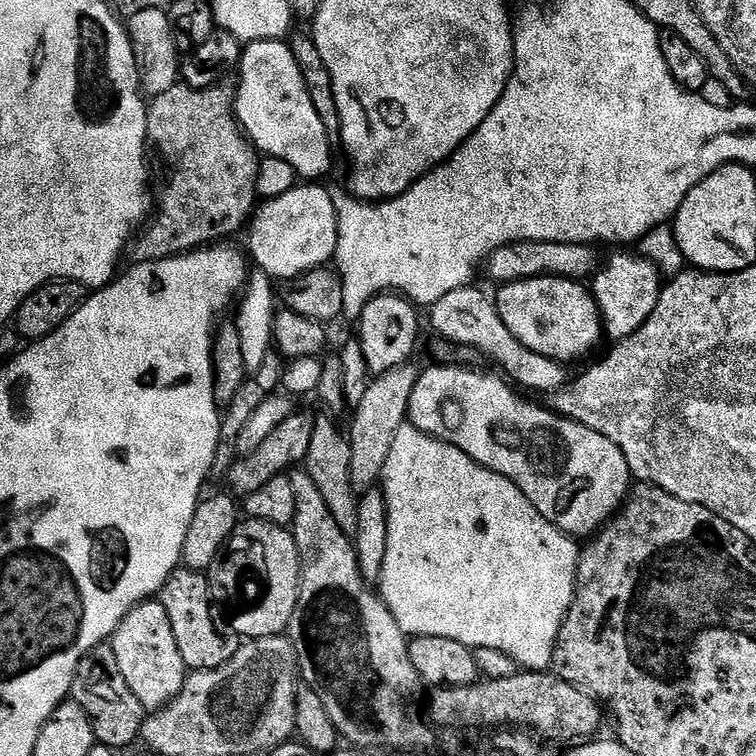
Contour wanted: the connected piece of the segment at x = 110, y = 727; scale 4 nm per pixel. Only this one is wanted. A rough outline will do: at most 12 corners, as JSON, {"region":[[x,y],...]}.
{"region":[[111,647],[78,666],[70,693],[113,750],[140,740],[142,702]]}

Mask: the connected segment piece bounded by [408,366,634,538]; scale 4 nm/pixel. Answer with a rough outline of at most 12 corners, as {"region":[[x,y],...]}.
{"region":[[425,367],[408,420],[558,531],[628,498],[622,450],[507,379]]}

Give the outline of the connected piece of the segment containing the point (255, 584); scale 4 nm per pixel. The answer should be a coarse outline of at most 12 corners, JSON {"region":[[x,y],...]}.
{"region":[[241,519],[206,575],[237,637],[287,633],[300,593],[288,528]]}

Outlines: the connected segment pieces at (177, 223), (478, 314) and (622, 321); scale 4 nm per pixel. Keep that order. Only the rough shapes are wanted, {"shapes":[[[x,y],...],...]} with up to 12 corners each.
{"shapes":[[[228,82],[151,97],[137,261],[224,242],[260,162]],[[476,287],[430,306],[436,336],[489,356],[521,389],[551,394],[561,361],[510,334]],[[620,250],[590,284],[609,341],[654,314],[662,275]]]}

